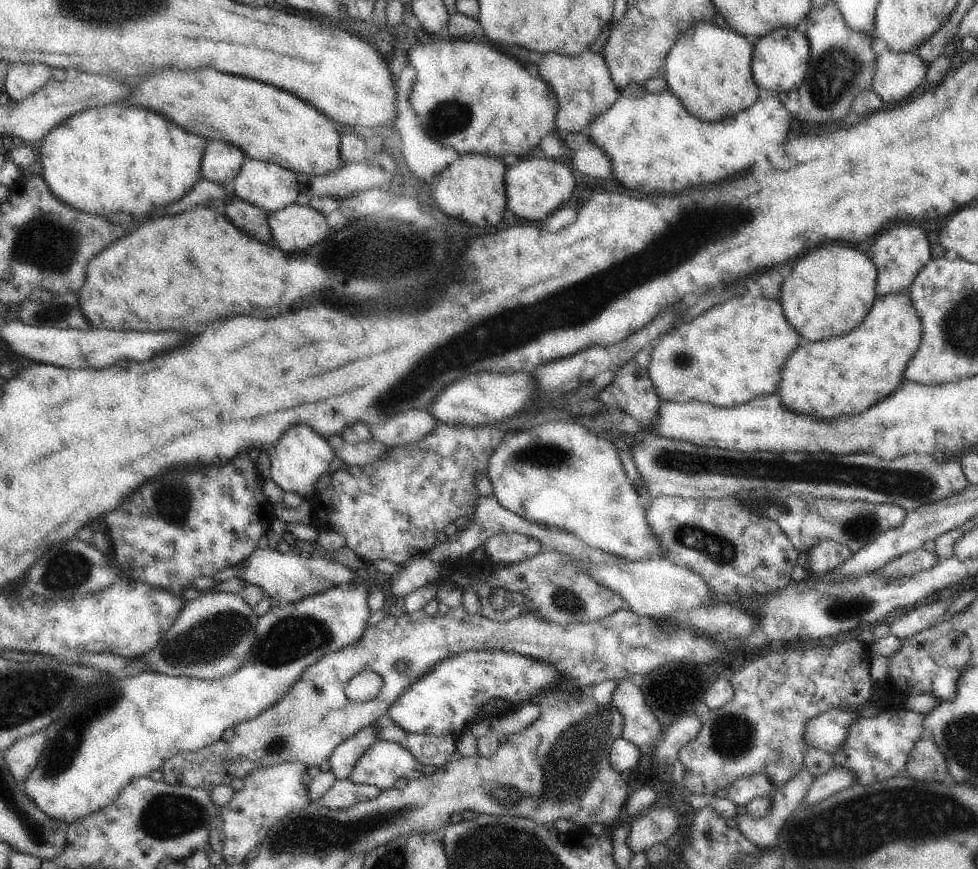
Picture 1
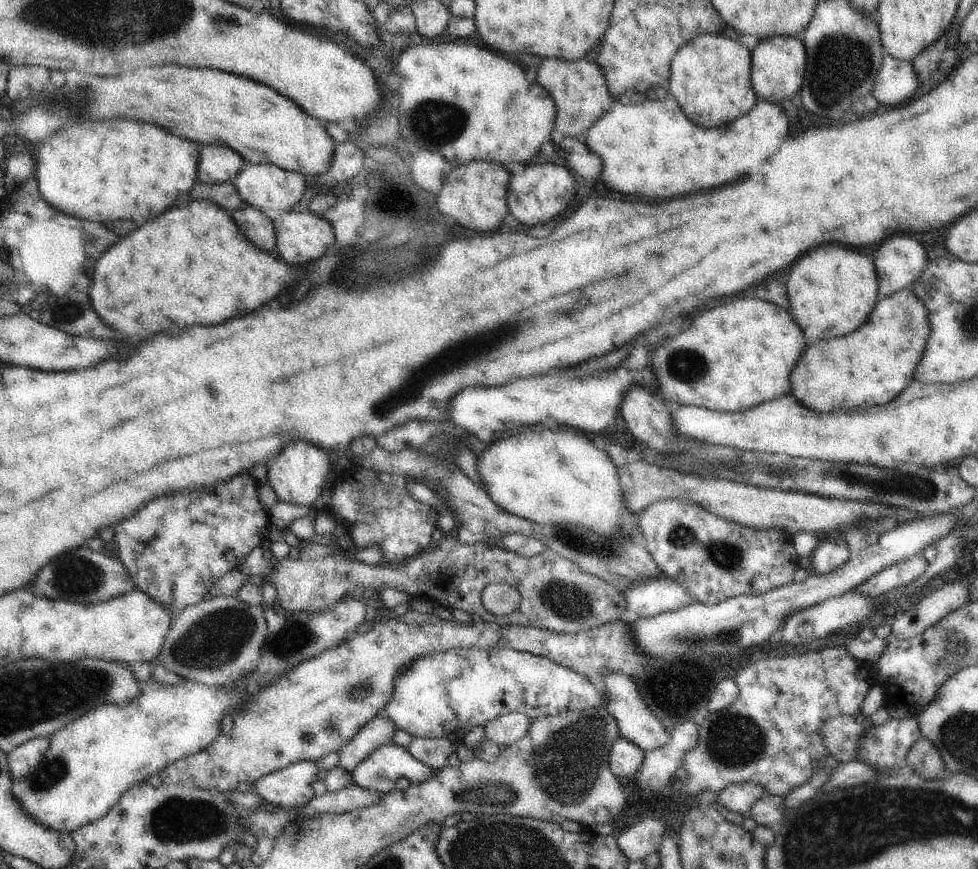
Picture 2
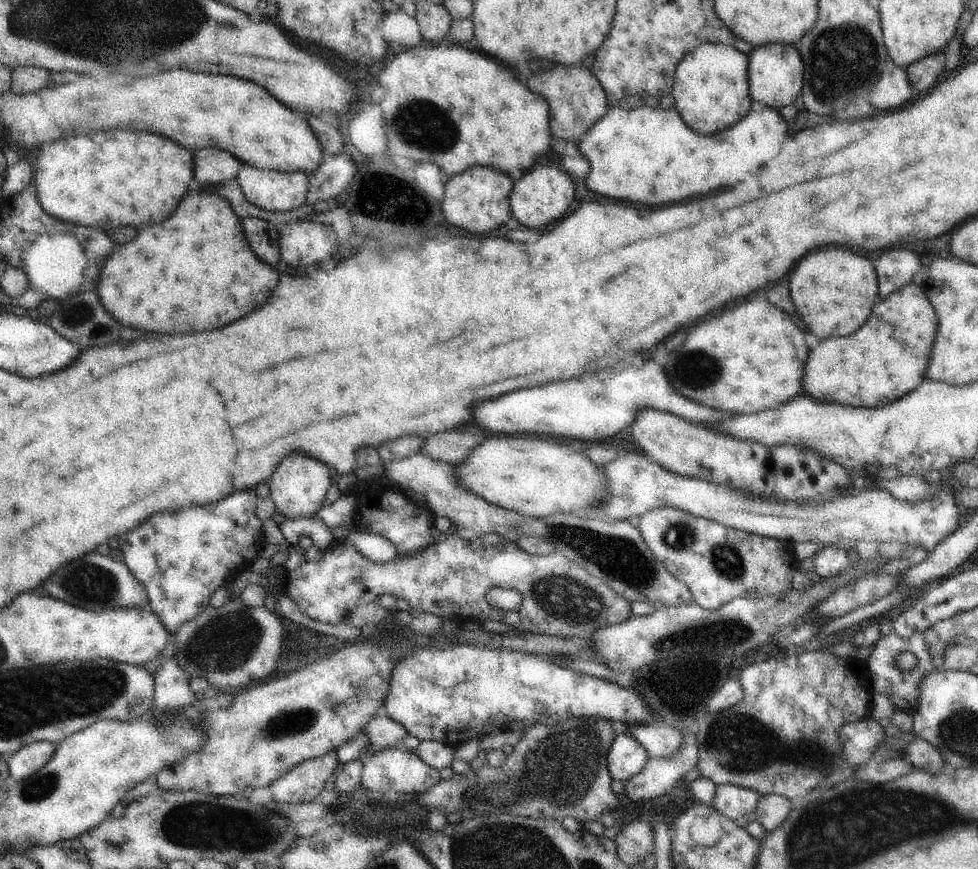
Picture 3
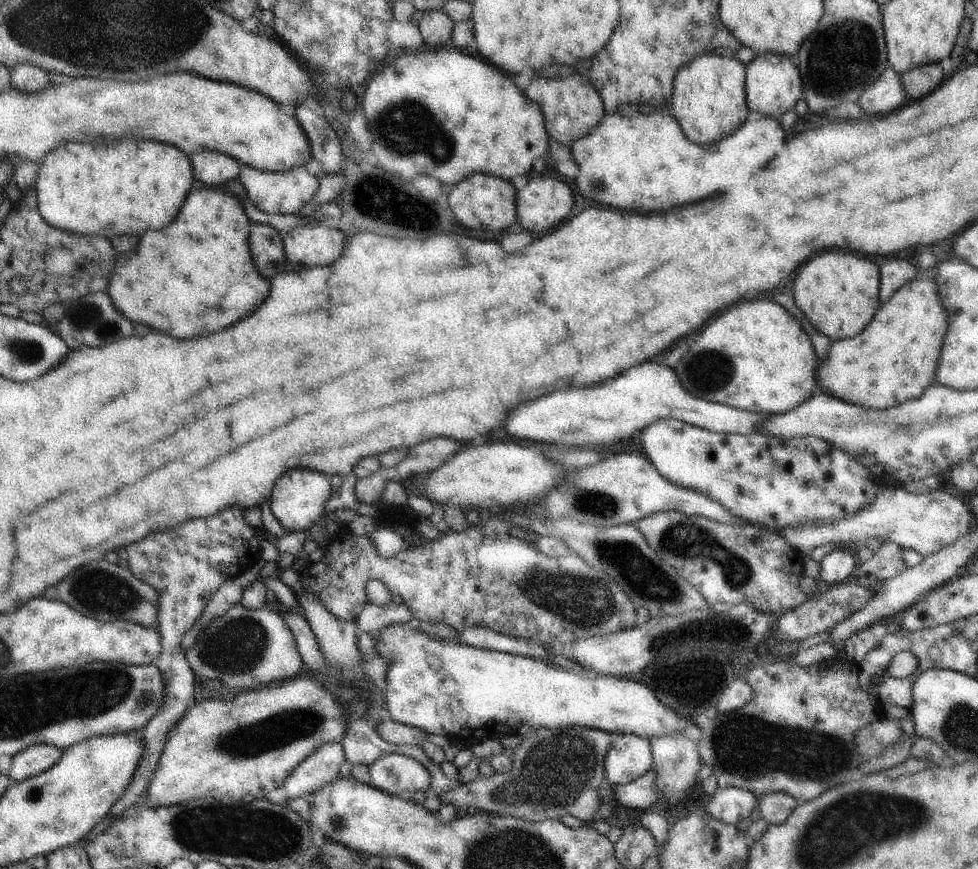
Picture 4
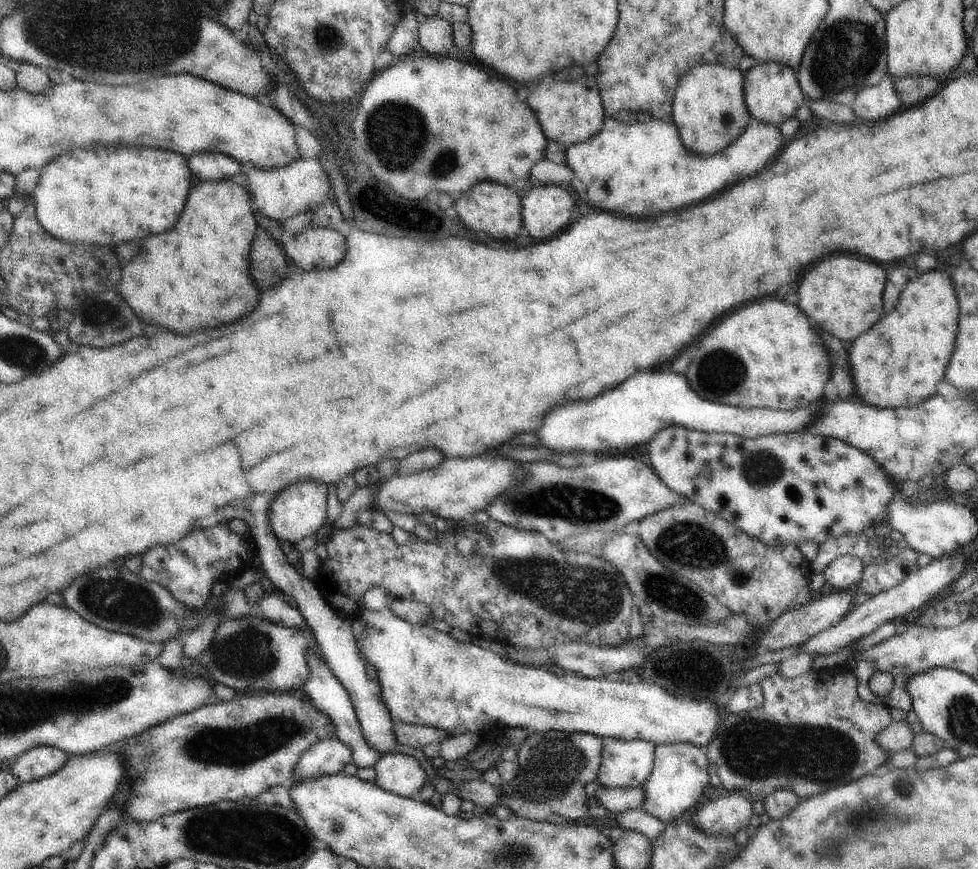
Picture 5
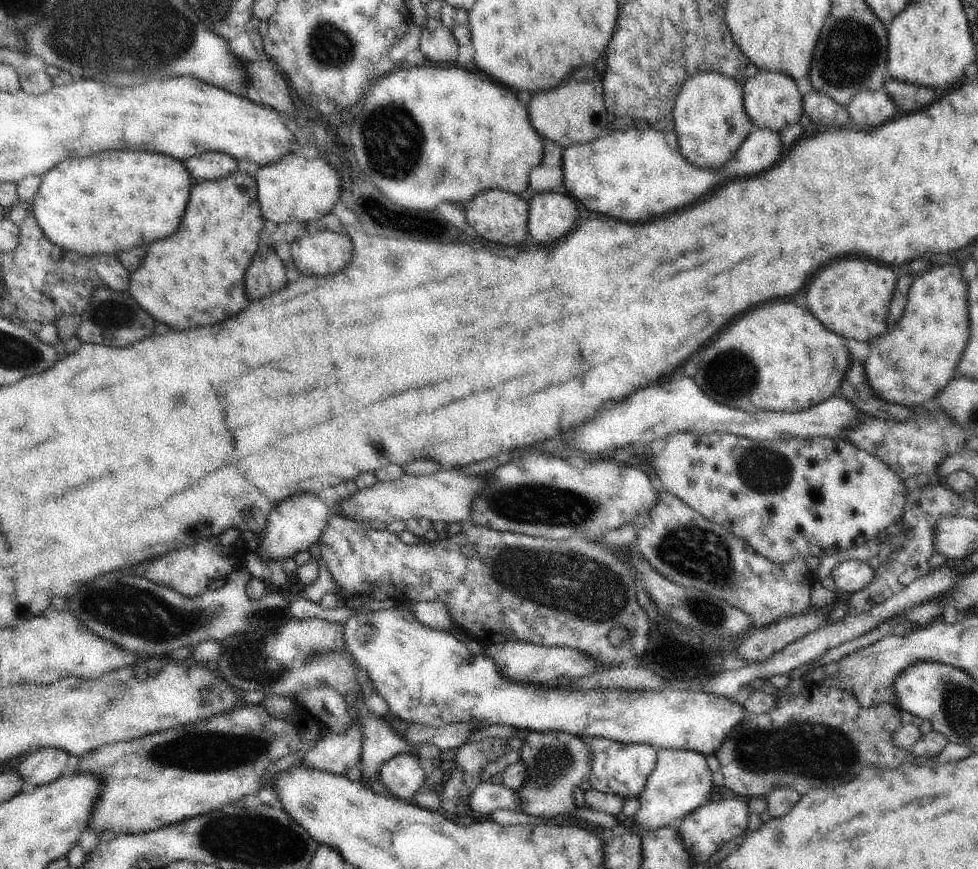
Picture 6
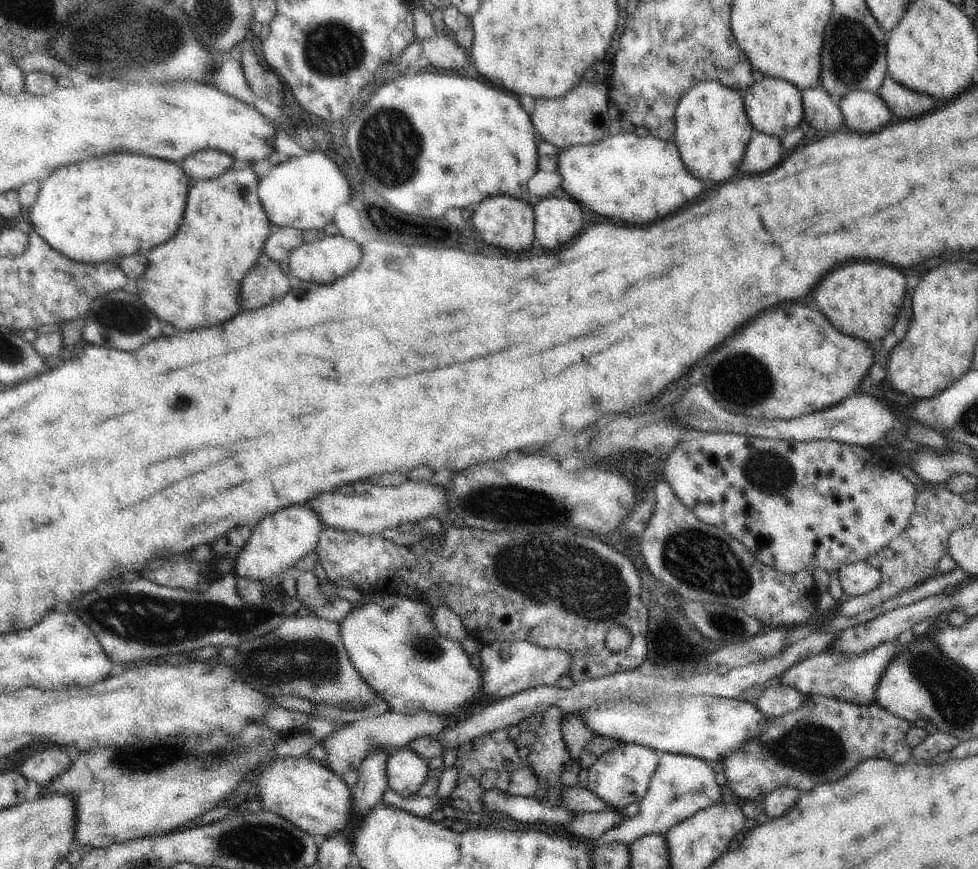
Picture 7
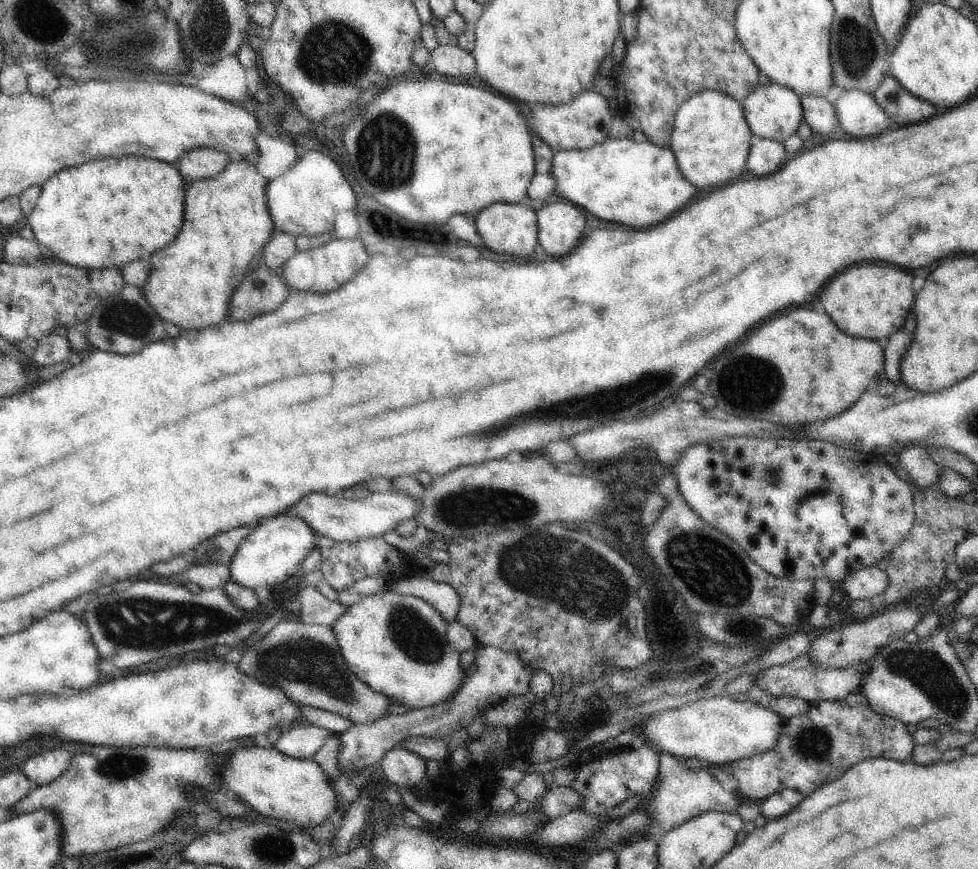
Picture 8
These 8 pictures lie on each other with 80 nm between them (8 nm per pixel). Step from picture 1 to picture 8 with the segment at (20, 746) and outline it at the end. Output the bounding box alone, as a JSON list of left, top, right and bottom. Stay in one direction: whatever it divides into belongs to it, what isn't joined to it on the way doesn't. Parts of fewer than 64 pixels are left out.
[24,747,73,786]

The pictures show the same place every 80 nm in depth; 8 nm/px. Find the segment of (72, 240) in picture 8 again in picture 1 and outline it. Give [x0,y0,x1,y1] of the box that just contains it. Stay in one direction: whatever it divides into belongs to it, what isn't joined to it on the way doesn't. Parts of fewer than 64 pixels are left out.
[37,100,206,222]

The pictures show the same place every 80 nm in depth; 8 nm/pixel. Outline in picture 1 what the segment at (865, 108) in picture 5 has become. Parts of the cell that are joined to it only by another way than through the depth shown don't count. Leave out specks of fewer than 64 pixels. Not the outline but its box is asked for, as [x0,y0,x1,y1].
[872,47,927,104]

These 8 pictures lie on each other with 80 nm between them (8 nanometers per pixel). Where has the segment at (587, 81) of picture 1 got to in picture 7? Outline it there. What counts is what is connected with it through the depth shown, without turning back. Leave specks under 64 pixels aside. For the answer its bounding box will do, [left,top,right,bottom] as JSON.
[532,81,613,151]

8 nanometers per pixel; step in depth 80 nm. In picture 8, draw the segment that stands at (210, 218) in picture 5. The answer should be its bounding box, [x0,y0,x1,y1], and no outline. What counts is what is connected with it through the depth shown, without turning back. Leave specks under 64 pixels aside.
[143,158,275,328]

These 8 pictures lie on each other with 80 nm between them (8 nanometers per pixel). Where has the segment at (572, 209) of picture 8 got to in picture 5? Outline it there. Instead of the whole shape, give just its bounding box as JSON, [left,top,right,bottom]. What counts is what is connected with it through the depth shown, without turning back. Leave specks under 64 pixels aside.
[522,185,576,240]

